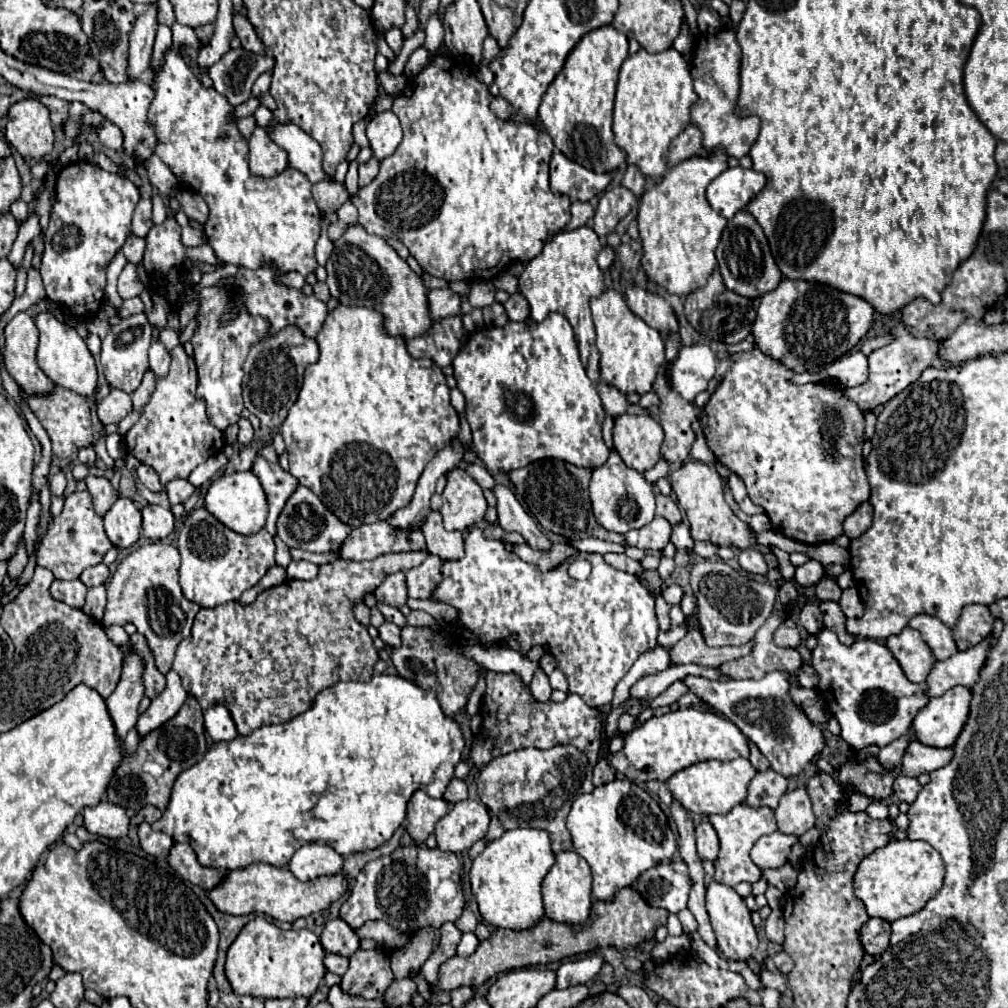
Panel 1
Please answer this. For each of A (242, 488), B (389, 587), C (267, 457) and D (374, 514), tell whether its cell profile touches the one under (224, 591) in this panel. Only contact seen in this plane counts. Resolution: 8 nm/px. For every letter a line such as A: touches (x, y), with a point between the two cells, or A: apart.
A: touches (229, 527)
B: apart
C: touches (268, 531)
D: apart

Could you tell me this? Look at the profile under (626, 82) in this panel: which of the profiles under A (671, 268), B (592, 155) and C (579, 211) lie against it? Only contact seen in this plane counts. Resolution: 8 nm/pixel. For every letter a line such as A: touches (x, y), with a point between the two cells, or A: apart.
A: touches (661, 176)
B: touches (612, 113)
C: apart

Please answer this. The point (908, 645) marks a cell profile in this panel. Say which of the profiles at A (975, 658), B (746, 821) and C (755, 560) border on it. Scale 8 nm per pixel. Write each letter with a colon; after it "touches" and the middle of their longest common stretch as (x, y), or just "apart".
A: touches (929, 671)
B: apart
C: apart

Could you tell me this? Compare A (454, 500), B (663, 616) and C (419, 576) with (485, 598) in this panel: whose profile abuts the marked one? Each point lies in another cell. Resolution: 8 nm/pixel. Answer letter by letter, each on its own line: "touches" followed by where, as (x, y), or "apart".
A: touches (472, 527)
B: touches (655, 615)
C: touches (440, 581)

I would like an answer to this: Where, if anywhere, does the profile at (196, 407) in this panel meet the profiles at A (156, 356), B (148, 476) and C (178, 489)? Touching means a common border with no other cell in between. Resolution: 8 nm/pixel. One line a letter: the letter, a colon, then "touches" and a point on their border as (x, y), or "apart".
A: touches (169, 369)
B: touches (155, 471)
C: touches (174, 479)

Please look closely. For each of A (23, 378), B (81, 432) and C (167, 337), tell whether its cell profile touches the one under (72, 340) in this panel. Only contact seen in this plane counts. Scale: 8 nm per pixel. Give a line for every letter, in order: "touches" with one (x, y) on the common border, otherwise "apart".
A: touches (36, 353)
B: touches (72, 391)
C: apart

